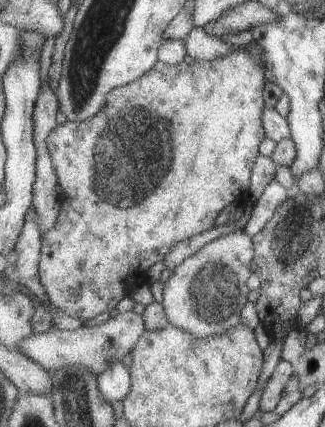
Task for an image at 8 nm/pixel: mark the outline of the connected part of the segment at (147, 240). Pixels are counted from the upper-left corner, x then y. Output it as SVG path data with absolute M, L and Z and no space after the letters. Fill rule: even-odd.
M249 47L235 49L227 57L221 57L215 61L195 60L195 63L183 62L180 66L172 66L159 61L143 77L111 91L103 111L99 111L93 119L78 122L68 121L65 125L58 125L51 131L47 145L49 145L60 186L64 189L66 205L61 208L57 225L42 235L39 279L51 302L58 309L71 317L81 319L83 322L115 309L124 295L128 295L133 286L139 285L136 270L146 273L154 263L163 261L167 252L171 251L171 247L176 243L211 229L215 225L215 219L219 217L219 213L221 214L227 205L231 205L233 201L244 201L249 189L251 189L251 173L253 173L255 161L261 155L259 154L259 145L267 137L263 115L267 108L265 105L265 85L268 81L266 76L264 53L253 55ZM169 127L173 127L173 131L177 127L179 135L171 135L170 139L167 130Z

